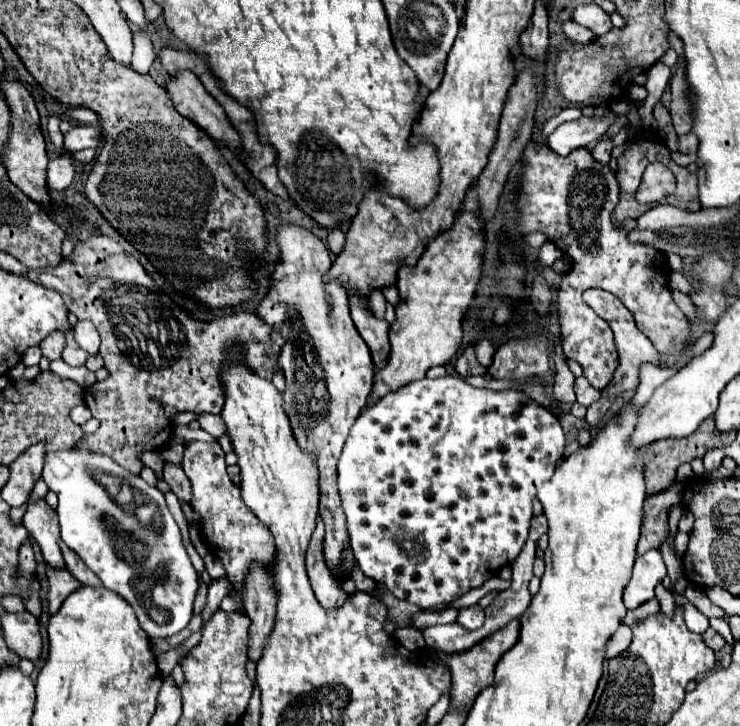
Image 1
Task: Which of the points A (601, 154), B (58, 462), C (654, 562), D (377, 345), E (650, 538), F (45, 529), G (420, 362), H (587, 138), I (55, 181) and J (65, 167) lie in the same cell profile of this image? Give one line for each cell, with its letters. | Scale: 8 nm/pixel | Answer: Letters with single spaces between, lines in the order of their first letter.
A
B
C
D
E
F
G
H
I J

